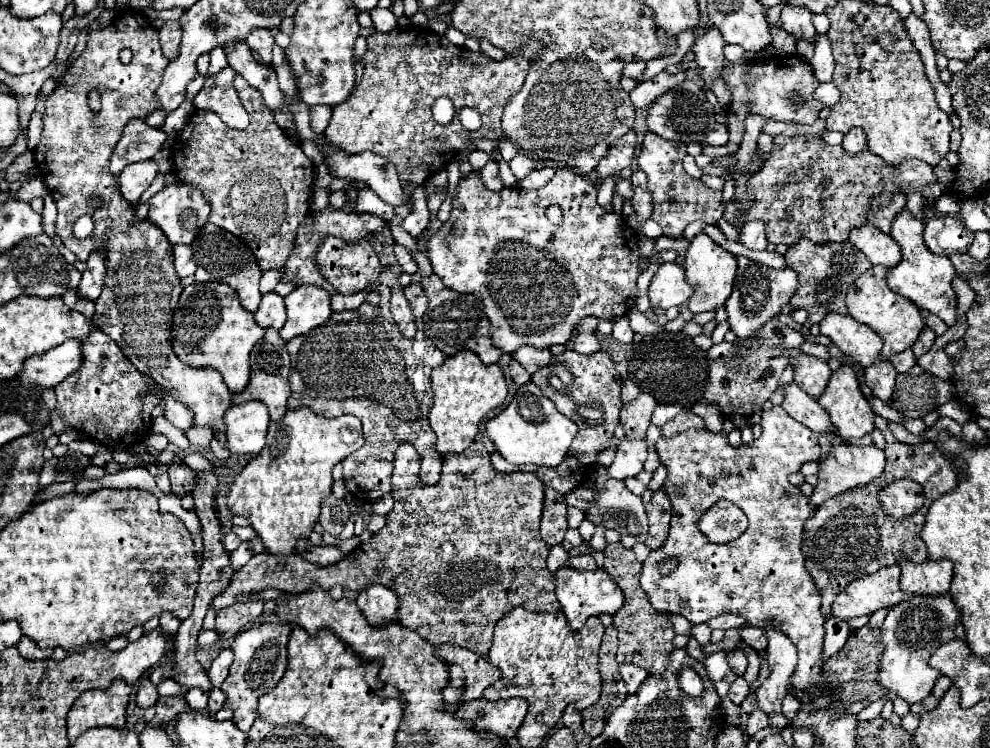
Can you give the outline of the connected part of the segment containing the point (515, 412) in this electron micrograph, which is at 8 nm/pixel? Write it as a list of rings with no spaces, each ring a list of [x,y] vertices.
[[[529,382],[517,390],[511,404],[499,416],[487,422],[487,434],[495,444],[495,450],[511,464],[555,468],[565,460],[571,440],[577,434],[577,426],[567,416],[559,414],[555,404],[551,404],[551,400],[547,400],[533,382]]]

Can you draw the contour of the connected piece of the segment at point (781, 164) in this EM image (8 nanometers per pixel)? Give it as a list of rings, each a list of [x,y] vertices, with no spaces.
[[[775,136],[773,144],[769,160],[747,182],[753,204],[745,212],[745,222],[763,220],[767,224],[765,232],[771,244],[791,246],[799,238],[809,238],[815,244],[847,242],[853,228],[869,224],[867,214],[873,198],[901,192],[901,186],[923,192],[937,182],[933,168],[921,160],[889,166],[867,150],[849,154],[841,146],[829,146],[819,136]]]

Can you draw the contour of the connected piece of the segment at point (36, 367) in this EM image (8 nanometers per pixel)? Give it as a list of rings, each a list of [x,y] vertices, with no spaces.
[[[65,340],[61,346],[51,348],[45,354],[29,356],[19,376],[9,386],[37,386],[55,388],[81,364],[79,340]]]

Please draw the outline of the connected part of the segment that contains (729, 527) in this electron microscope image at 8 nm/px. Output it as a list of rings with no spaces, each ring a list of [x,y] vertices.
[[[719,500],[699,520],[701,532],[715,544],[725,544],[739,538],[747,530],[747,516],[725,500]]]

